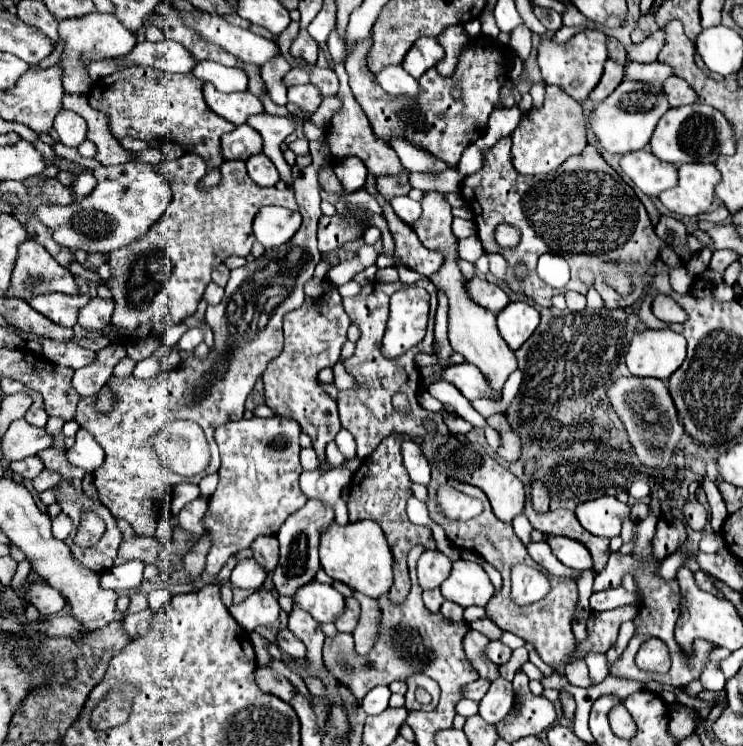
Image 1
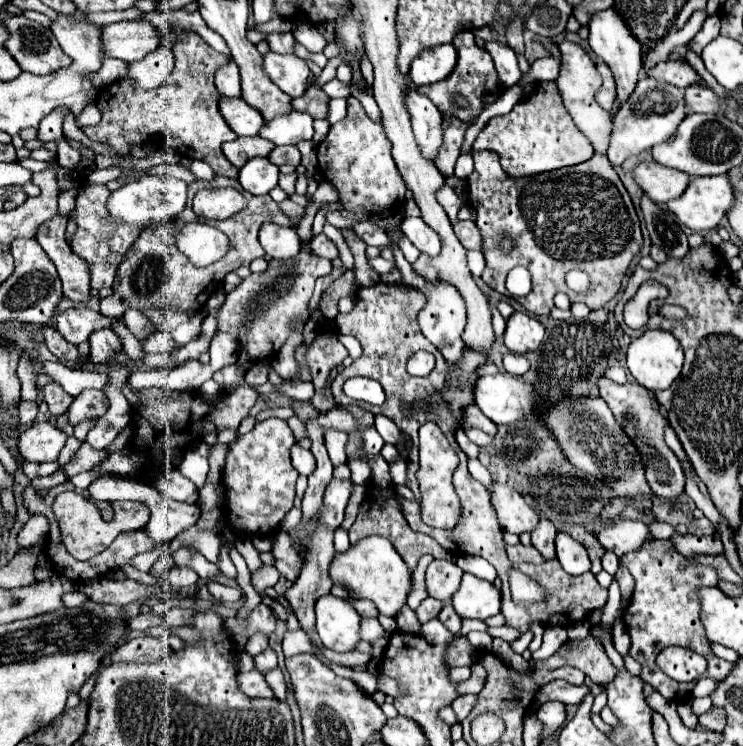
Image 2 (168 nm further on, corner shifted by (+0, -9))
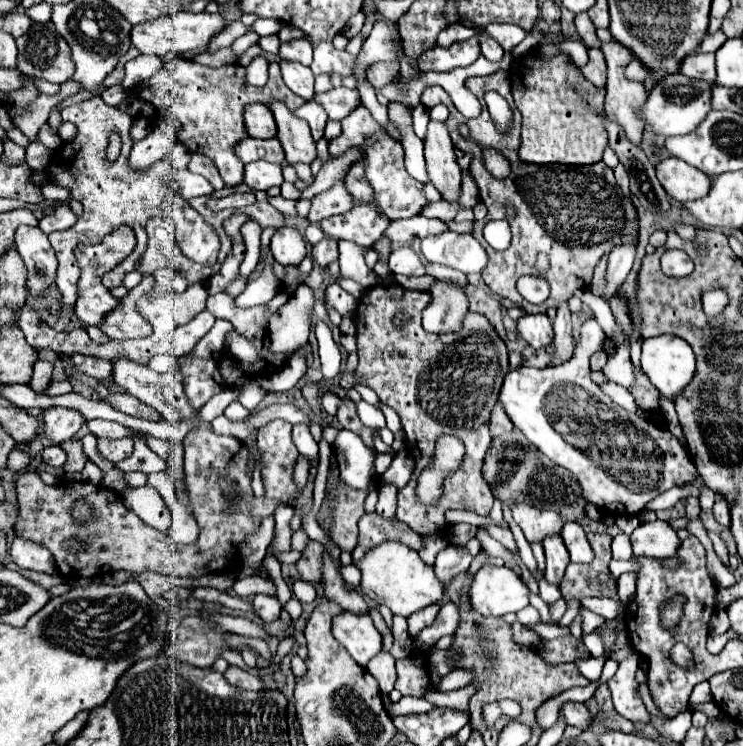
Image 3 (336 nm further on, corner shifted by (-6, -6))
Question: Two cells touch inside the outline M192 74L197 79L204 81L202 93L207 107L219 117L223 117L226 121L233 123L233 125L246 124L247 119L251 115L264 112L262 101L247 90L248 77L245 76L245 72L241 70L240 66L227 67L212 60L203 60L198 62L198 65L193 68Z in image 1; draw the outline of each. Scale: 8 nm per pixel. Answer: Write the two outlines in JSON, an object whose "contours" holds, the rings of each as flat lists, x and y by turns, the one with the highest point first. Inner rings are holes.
{"contours":[[[203,60,193,68,192,74,197,79,212,83,222,92,243,92,248,87,248,77,240,66,227,67,212,60]],[[204,82,202,89,204,103,219,117,233,125,246,124,251,115,264,112,263,103,249,90,243,92,218,91,212,83]]]}

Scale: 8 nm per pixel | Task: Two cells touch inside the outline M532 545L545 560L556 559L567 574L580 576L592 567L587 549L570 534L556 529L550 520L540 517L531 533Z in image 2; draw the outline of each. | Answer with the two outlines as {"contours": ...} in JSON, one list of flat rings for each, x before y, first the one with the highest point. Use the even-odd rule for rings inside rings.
{"contours":[[[540,517,536,529,530,533,532,545,545,560,556,559,555,537,558,531,550,520]],[[559,530,557,537,555,537,555,546,556,560,560,562,567,574,580,576,590,571,592,563,587,549,570,534]]]}

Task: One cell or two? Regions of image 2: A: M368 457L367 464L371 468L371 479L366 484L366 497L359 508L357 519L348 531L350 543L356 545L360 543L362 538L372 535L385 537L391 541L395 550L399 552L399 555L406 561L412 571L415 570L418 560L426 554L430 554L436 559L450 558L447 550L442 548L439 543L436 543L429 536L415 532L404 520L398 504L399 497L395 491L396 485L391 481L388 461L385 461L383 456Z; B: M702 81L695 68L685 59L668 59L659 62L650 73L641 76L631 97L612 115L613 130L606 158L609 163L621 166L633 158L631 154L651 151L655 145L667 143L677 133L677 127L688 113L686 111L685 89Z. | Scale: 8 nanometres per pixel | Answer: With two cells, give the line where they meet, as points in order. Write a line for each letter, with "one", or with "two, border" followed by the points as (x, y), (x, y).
A: one
B: two, border (647, 76), (654, 76), (684, 89)

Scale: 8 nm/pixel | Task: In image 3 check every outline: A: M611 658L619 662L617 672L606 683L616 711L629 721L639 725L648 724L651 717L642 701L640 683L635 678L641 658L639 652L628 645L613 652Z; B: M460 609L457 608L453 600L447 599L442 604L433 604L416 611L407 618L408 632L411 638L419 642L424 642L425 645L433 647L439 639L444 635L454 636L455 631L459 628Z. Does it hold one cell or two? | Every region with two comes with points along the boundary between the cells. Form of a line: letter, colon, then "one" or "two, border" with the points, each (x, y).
A: one
B: two, border (442, 604), (434, 620), (429, 626), (425, 626), (416, 635), (415, 639)

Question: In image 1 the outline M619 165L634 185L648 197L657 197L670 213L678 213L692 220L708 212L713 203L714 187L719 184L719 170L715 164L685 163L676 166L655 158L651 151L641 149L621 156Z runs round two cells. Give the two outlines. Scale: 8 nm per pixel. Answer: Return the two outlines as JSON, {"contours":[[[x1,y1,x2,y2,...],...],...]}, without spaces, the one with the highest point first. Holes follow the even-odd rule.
{"contours":[[[644,148,627,153,620,160,623,173,650,198,676,187,678,183,678,166,655,158,651,151]],[[685,163,678,166,678,183,676,187,663,191,658,195,658,198,670,213,678,213,692,220,697,216,701,217,702,214,710,210,716,195,714,187,719,184,719,181,720,174,719,170,715,168,715,164]]]}

